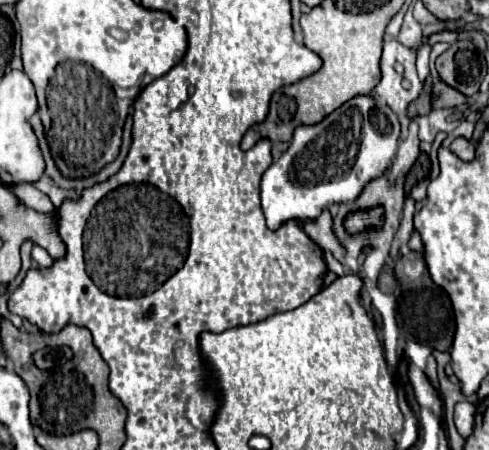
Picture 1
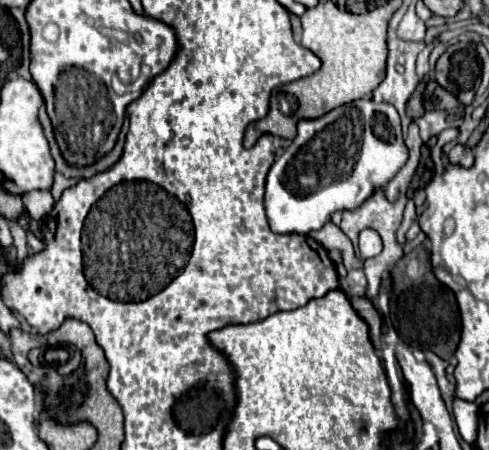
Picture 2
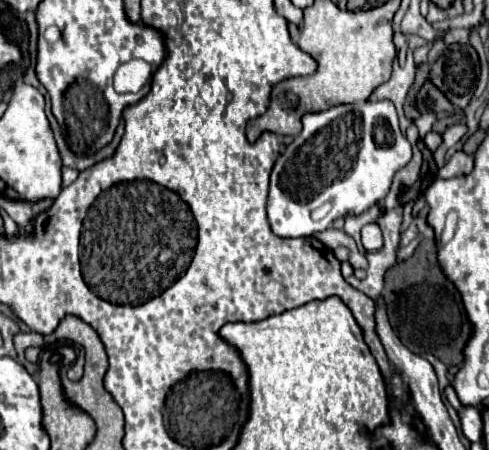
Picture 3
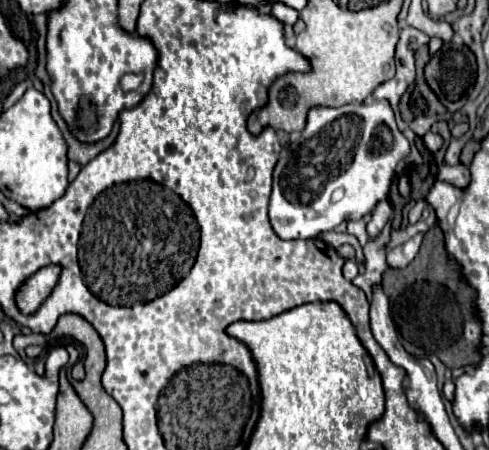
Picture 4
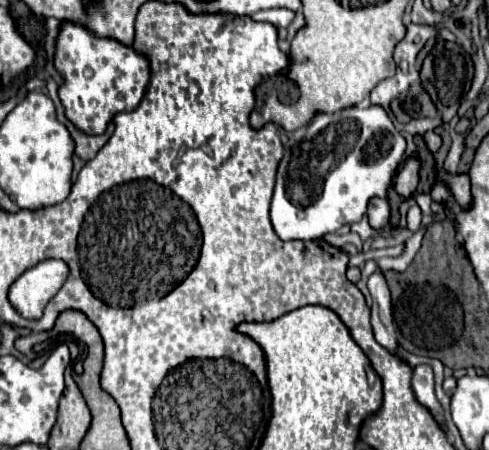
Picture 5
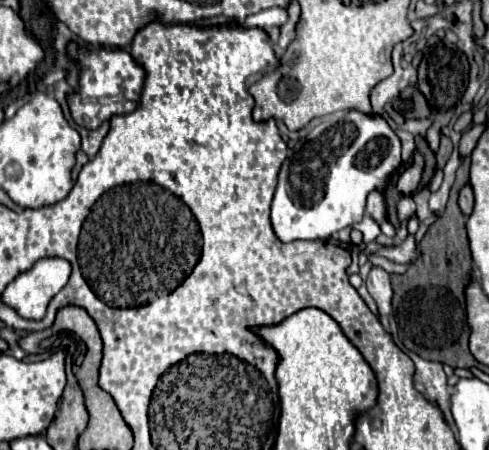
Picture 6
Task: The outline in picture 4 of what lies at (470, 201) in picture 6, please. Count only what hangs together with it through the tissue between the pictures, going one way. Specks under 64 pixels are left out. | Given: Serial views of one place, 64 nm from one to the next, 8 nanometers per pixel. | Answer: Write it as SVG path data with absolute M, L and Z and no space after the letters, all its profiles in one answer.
M442 164L438 168L438 180L448 182L448 184L464 190L470 184L470 168L464 166L464 164L456 164L456 166Z

